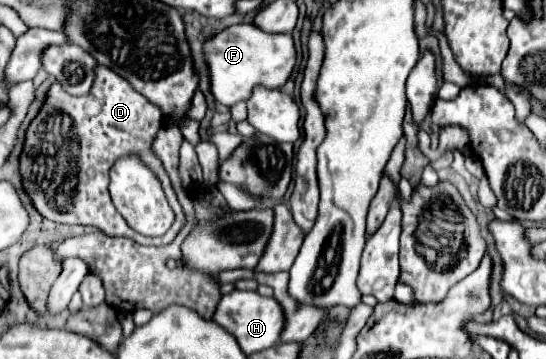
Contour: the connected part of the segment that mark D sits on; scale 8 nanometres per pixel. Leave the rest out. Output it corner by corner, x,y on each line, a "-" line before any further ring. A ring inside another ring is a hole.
103,65
97,67
95,83
93,83
91,93
86,97
72,97
61,87
59,82
54,82
48,90
44,105
26,131
24,148
19,156
19,171
23,175
25,191
33,199
37,211
43,217
47,217
55,223
91,225
91,227
97,227
99,231
103,231
107,235
123,235
123,237
129,237
129,239
133,239
141,245
167,245
175,239
179,229
185,225
185,215
183,215
181,205
175,197
171,181
169,181
165,169
161,167
161,161
151,153
151,143
155,139
155,133
159,131
159,125
163,125
161,109
151,105
141,93
137,93
133,87
129,87
129,83
123,77
115,75
109,67
103,67
-
58,113
69,115
71,121
73,121
75,135
77,135
77,141
79,141
79,155
77,155
79,173
77,173
77,187
73,189
67,205
61,203
61,207
51,207
51,203
57,203
57,201
51,201
51,193
47,193
45,187
35,187
35,179
37,179
36,160
41,154
41,149
39,149
41,145
37,145
37,143
43,142
43,139
41,139
43,132
40,131
40,127
51,115
-
123,155
137,155
147,167
151,167
151,171
155,171
155,177
161,181
161,187
167,195
167,201
169,201
169,205
175,213
175,223
169,229
169,237
139,235
137,231
133,231
127,225
125,219
115,209
115,205
111,203
111,195
109,195
109,189
107,189
109,187
109,169

